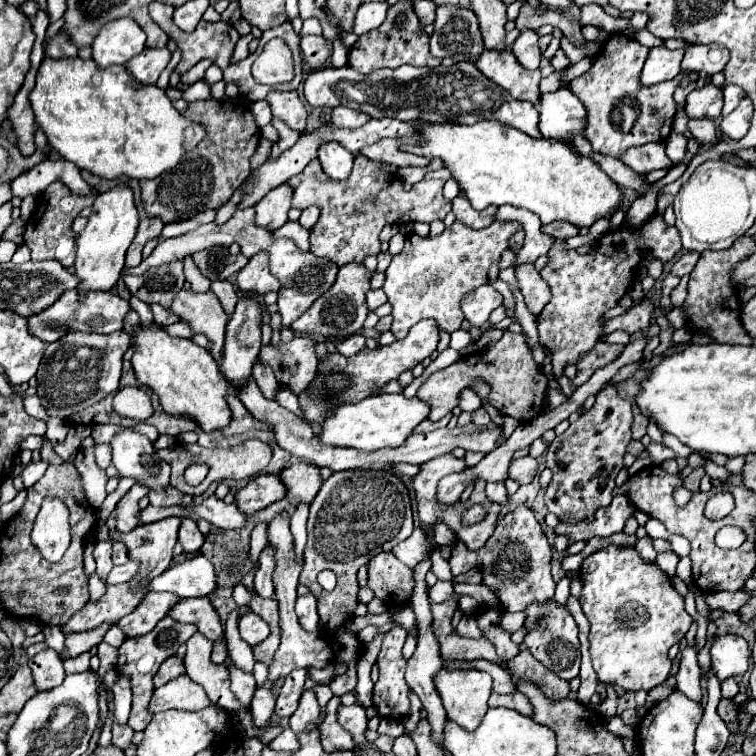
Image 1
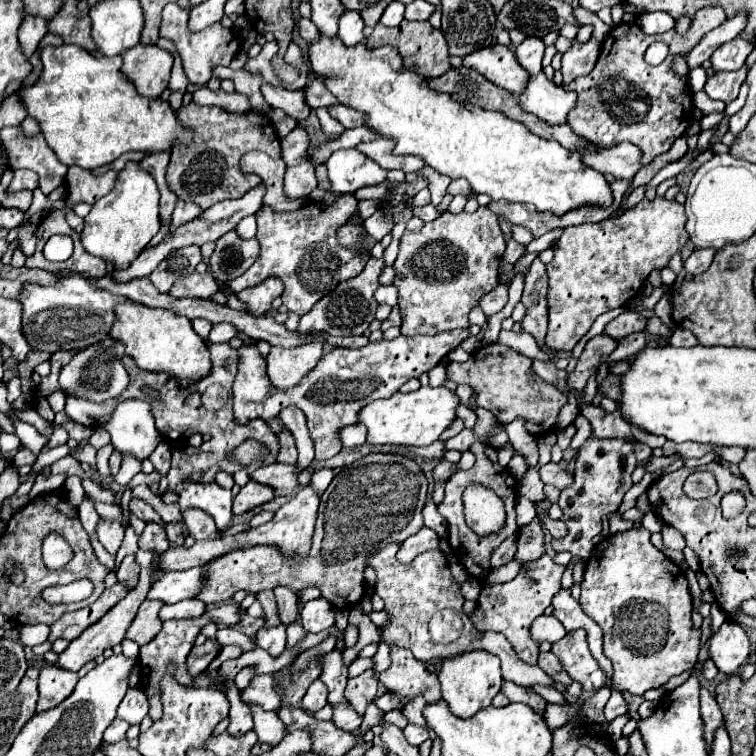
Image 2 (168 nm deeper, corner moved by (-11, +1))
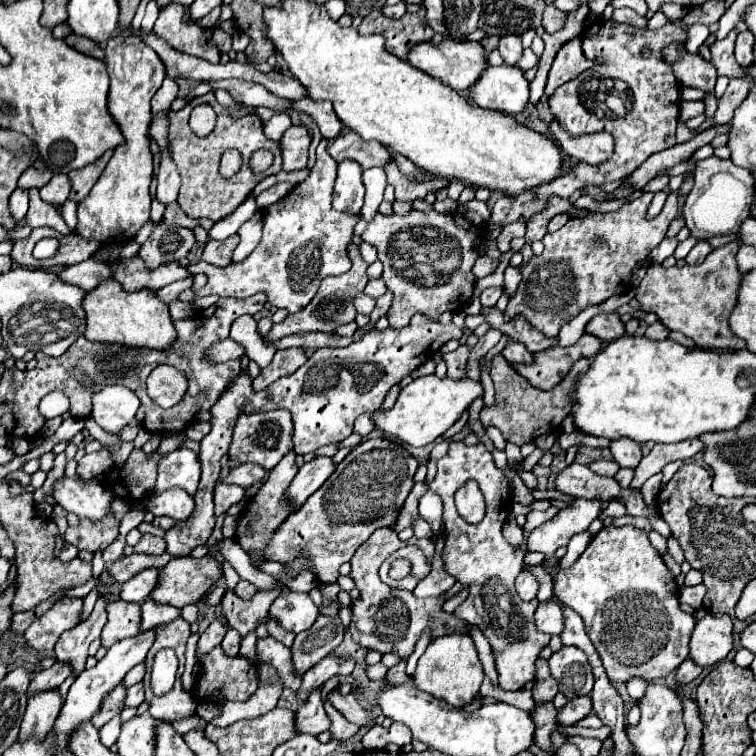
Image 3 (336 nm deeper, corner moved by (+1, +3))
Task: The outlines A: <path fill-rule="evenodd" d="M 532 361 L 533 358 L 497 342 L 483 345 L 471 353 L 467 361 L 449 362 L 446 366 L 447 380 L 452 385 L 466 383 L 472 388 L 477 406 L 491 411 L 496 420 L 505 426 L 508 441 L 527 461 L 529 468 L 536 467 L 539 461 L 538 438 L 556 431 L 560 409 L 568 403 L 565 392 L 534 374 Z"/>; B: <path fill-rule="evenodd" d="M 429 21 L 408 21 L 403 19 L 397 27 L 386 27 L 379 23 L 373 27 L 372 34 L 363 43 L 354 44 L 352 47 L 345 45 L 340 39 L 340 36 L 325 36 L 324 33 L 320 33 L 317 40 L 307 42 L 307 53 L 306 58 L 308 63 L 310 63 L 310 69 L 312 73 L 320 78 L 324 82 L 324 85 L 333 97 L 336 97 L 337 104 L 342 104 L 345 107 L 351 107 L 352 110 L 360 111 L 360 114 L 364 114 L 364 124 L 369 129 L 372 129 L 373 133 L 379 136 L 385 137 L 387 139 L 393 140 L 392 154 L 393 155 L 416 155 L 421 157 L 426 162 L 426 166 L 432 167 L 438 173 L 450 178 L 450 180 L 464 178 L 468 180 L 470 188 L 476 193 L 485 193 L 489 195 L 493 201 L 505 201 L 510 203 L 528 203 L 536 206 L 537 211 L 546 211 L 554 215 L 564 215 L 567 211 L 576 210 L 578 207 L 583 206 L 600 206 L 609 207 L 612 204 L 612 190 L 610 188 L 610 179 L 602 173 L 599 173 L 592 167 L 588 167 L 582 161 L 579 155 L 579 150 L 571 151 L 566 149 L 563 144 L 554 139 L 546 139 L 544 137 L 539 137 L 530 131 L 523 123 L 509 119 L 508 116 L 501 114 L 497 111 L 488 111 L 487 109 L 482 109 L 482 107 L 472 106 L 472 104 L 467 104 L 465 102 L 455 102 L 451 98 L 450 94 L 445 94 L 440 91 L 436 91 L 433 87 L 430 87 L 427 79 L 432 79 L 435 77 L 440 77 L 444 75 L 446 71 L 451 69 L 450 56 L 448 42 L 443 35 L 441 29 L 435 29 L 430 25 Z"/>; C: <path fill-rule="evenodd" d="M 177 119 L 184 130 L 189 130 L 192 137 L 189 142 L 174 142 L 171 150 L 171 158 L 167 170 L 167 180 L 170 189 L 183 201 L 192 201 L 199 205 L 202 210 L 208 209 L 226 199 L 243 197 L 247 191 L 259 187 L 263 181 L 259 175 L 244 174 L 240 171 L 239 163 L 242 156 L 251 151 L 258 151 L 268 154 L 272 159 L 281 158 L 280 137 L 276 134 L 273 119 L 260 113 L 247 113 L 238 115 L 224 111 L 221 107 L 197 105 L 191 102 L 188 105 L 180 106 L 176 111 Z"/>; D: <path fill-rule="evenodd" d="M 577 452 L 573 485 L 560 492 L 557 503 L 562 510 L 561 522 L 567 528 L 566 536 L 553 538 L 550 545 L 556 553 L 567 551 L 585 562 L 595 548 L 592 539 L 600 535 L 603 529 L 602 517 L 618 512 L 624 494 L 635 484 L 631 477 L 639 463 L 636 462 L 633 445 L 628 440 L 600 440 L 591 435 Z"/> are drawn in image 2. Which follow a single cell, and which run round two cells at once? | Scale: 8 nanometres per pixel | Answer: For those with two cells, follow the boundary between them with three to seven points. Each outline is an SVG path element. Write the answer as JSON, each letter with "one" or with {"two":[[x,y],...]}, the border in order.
{"A":{"two":[[505,426],[510,421],[519,417],[523,421],[523,426],[537,438]]},"B":{"two":[[364,43],[369,47],[394,46],[408,67],[427,78]]},"C":"one","D":"one"}

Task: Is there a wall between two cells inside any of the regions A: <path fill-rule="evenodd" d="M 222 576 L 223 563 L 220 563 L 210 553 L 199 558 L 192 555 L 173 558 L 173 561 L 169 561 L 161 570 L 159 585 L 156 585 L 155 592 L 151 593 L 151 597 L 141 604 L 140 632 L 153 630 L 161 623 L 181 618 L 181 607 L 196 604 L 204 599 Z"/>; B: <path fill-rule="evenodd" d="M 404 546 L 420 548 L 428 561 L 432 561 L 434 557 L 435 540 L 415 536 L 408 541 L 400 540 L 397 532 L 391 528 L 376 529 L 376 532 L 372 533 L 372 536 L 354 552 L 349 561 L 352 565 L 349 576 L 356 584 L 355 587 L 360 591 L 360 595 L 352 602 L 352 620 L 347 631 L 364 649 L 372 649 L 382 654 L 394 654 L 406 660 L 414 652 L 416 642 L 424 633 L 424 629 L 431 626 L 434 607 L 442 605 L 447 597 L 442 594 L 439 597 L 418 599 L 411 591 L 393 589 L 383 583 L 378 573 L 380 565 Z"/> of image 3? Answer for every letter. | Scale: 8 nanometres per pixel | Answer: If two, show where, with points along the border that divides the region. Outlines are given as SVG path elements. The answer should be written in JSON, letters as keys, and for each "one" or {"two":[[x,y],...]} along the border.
{"A":{"two":[[149,598],[165,603],[180,608]]},"B":"one"}

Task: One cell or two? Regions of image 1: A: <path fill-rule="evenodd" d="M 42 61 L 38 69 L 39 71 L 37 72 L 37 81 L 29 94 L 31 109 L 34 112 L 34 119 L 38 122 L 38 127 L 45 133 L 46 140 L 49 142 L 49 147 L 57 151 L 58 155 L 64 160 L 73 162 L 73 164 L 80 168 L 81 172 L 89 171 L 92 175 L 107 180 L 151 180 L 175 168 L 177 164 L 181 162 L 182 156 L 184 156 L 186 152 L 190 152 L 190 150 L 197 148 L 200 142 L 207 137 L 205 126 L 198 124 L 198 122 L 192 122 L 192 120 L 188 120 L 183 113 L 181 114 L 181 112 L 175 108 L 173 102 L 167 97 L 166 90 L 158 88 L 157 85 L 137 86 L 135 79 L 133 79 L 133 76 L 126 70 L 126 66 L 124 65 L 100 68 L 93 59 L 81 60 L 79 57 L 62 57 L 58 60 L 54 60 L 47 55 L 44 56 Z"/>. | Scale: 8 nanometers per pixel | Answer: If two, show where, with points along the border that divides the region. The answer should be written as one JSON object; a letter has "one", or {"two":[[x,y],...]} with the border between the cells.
{"A":"one"}

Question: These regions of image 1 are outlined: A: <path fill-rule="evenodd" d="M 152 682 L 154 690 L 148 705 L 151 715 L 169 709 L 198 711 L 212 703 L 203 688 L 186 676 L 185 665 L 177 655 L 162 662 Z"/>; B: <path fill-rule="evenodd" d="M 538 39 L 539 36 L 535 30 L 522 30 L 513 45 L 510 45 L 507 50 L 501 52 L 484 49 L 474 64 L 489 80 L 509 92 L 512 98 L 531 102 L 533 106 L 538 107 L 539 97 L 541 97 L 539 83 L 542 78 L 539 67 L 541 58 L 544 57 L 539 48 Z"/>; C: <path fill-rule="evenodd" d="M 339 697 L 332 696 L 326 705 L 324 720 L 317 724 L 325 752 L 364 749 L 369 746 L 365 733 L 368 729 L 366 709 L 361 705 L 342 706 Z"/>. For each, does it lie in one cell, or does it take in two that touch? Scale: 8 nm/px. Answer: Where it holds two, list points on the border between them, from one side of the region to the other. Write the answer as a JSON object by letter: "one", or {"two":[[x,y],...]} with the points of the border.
{"A":{"two":[[185,675],[181,673],[154,688]]},"B":{"two":[[509,47],[511,53],[523,66],[531,70],[538,69]]},"C":{"two":[[340,704],[336,710],[337,722],[350,735],[356,748]]}}

